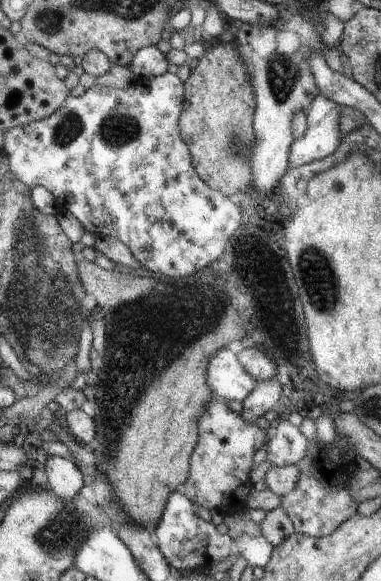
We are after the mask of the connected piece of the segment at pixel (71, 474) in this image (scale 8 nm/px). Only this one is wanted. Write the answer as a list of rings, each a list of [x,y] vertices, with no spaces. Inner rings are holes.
[[[48,456],[45,461],[45,476],[47,476],[48,493],[53,498],[68,501],[78,495],[84,485],[84,477],[69,459],[60,456]]]

